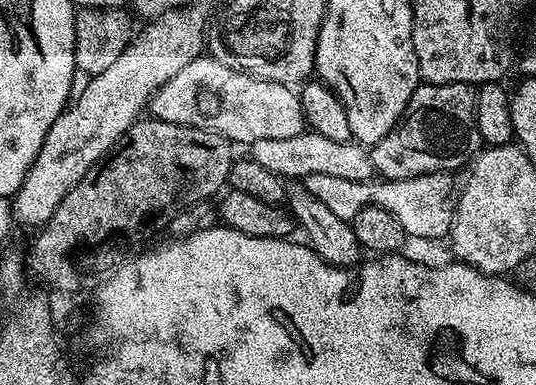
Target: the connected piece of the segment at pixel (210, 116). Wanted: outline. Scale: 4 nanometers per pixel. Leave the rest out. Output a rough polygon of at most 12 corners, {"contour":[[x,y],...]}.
{"contour":[[209,54],[152,98],[163,122],[251,146],[305,129],[299,95]]}

